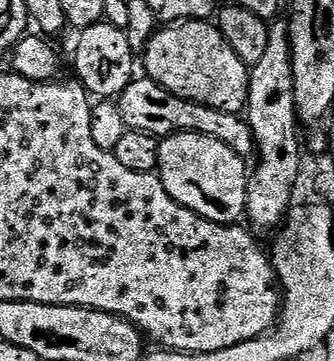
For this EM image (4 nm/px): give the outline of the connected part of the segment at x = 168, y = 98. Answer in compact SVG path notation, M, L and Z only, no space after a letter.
M151 78L133 79L130 86L118 98L122 118L133 132L145 132L157 138L171 136L178 132L199 132L201 136L213 136L221 140L239 156L248 158L253 155L254 141L251 126L243 115L208 108L193 100L183 100L178 94L166 90L157 80Z

